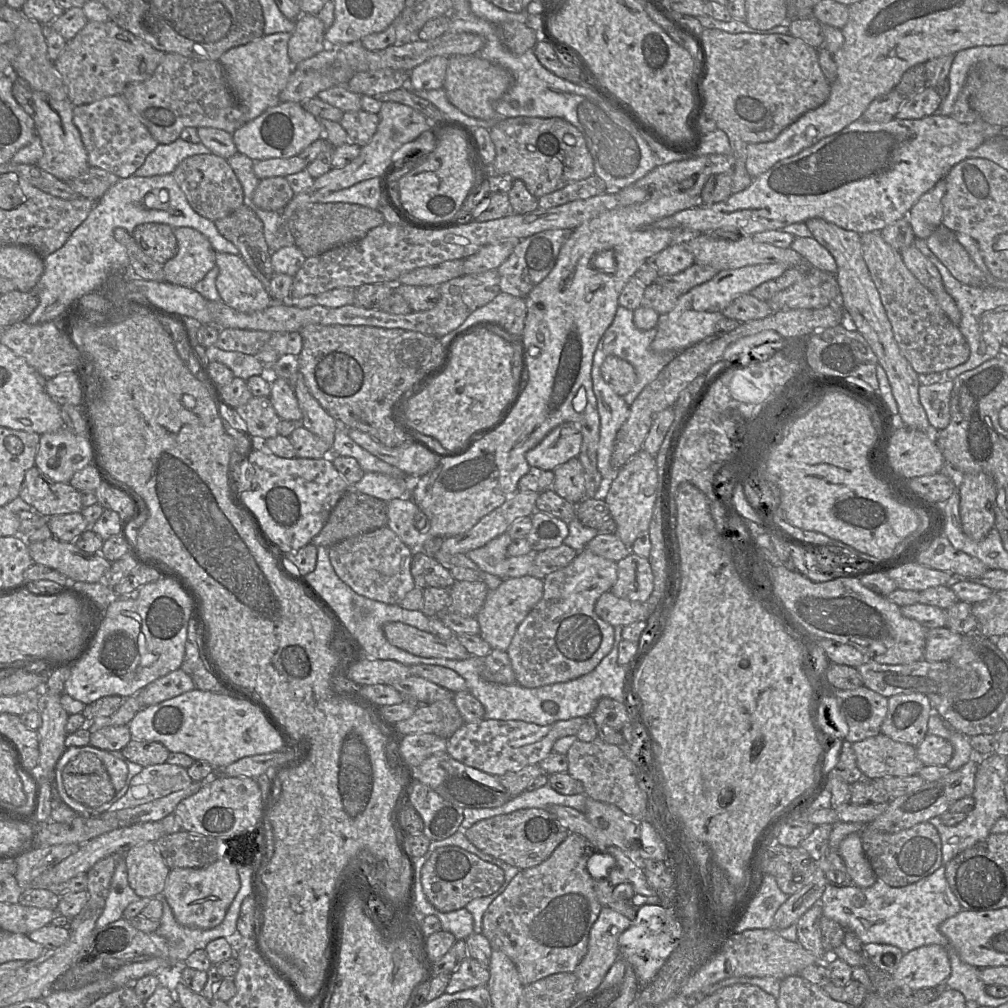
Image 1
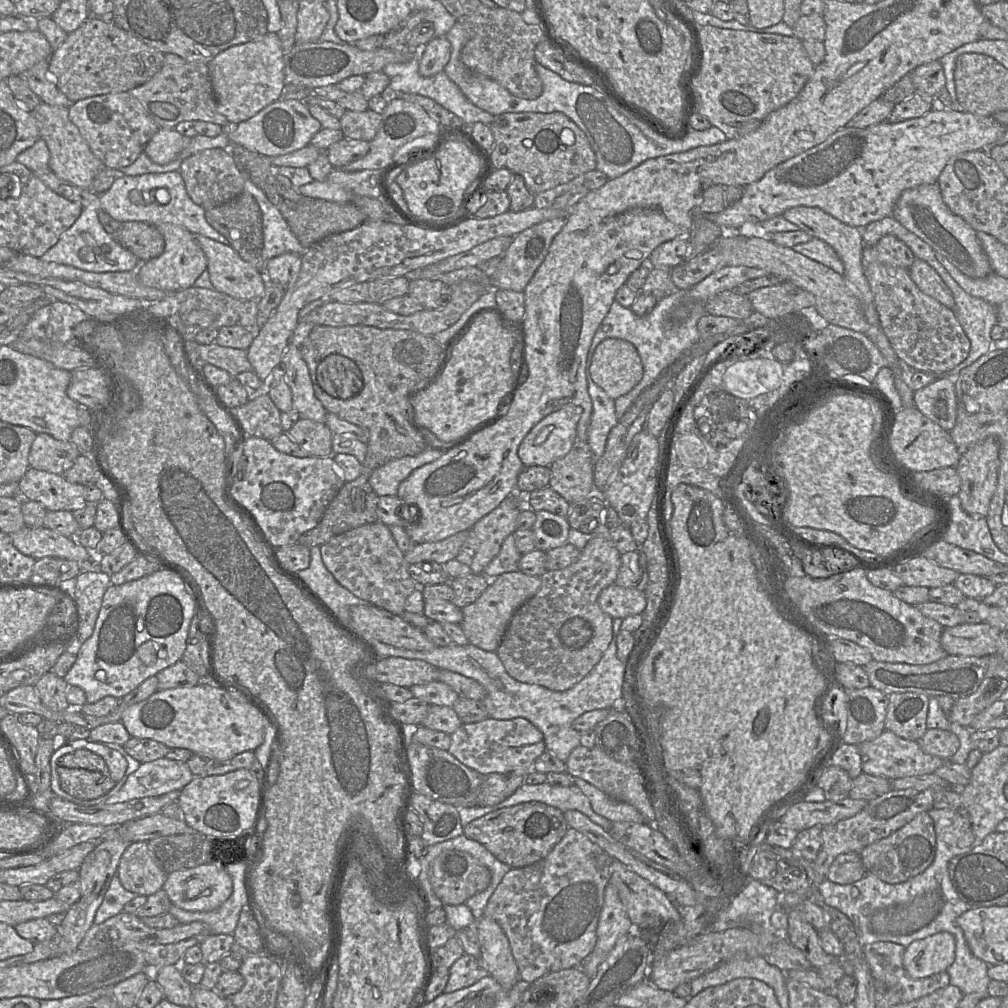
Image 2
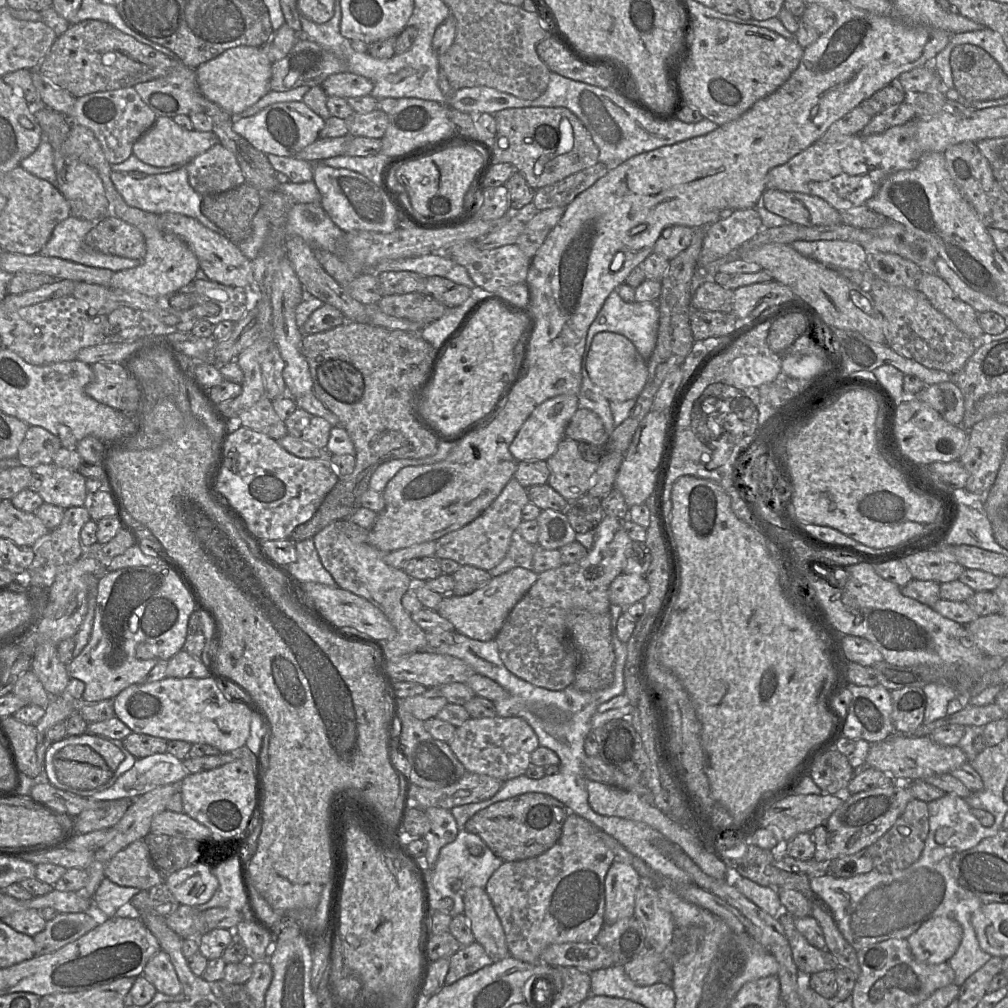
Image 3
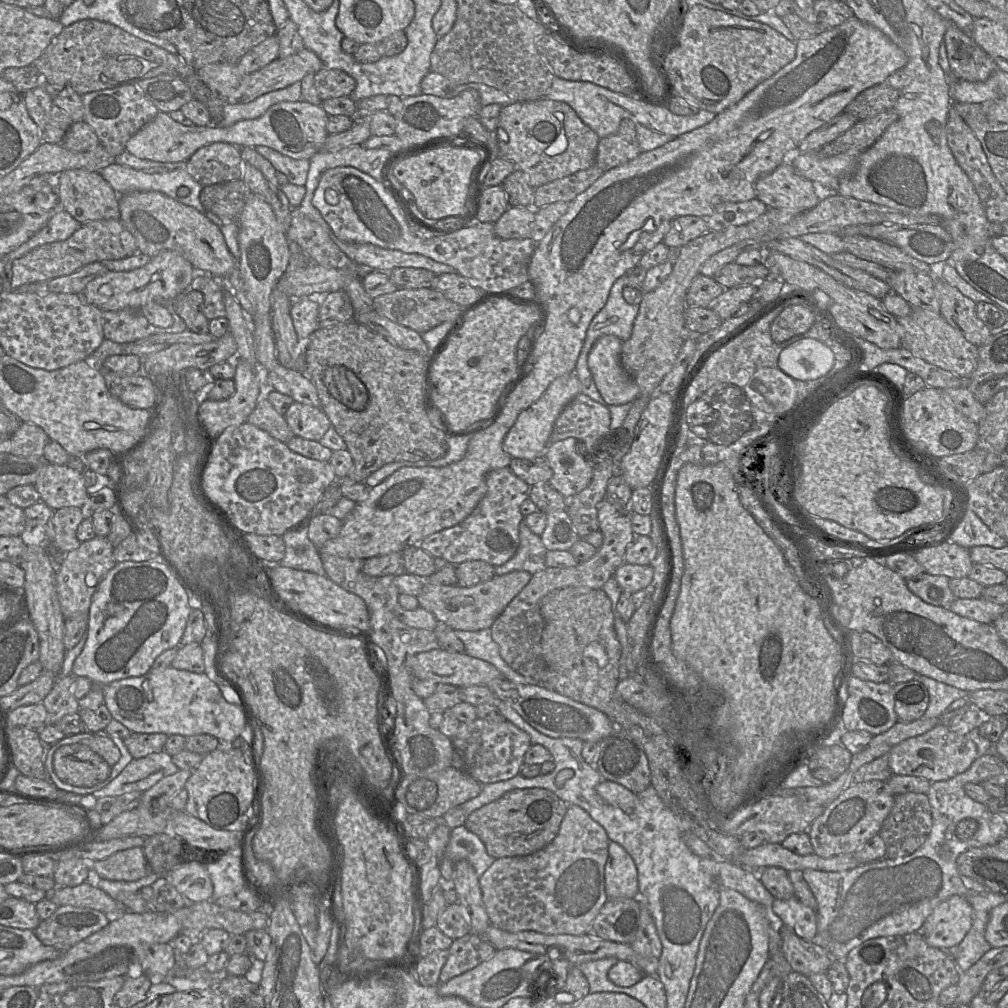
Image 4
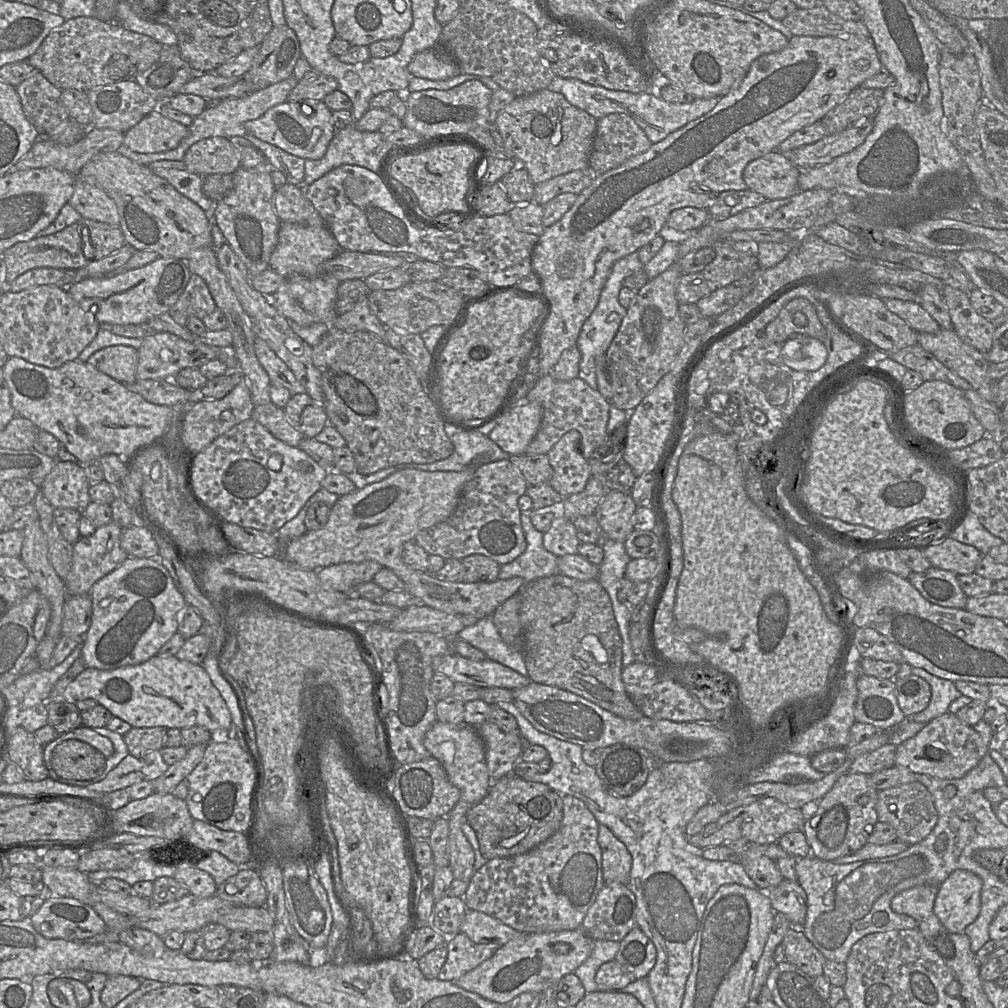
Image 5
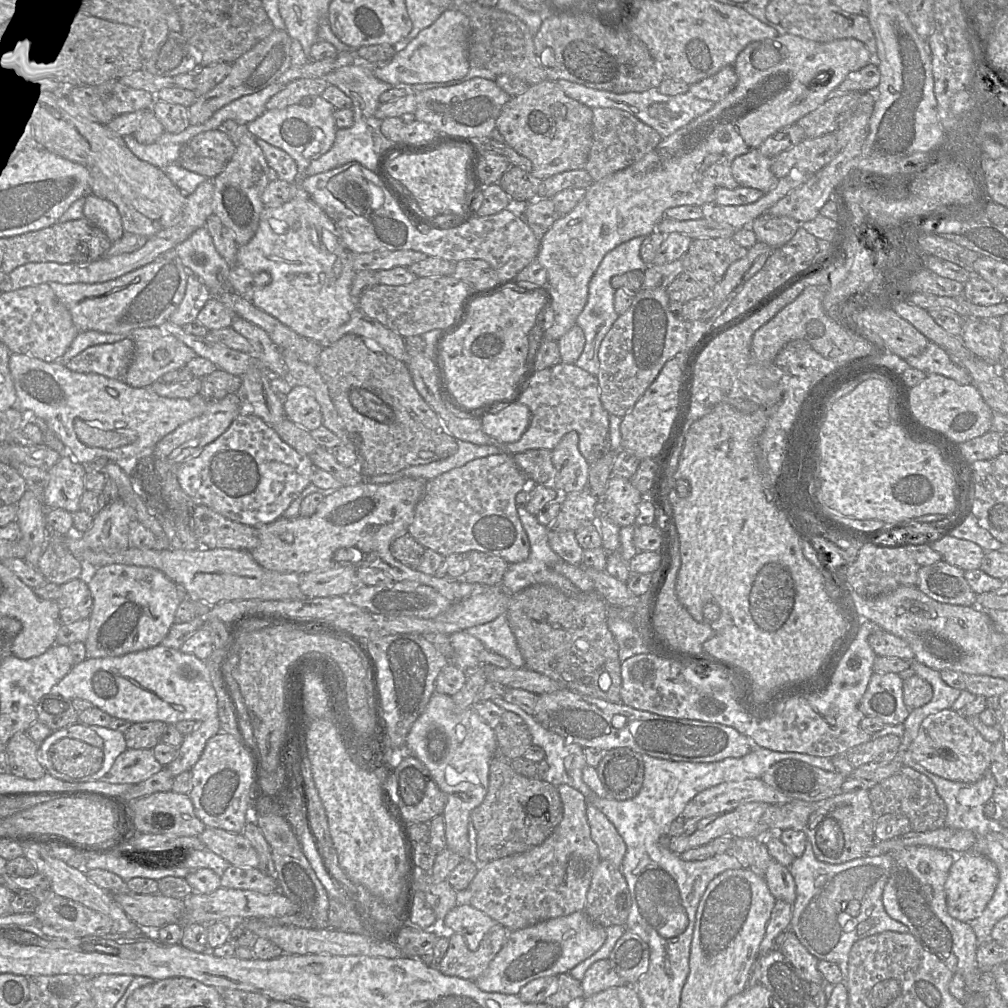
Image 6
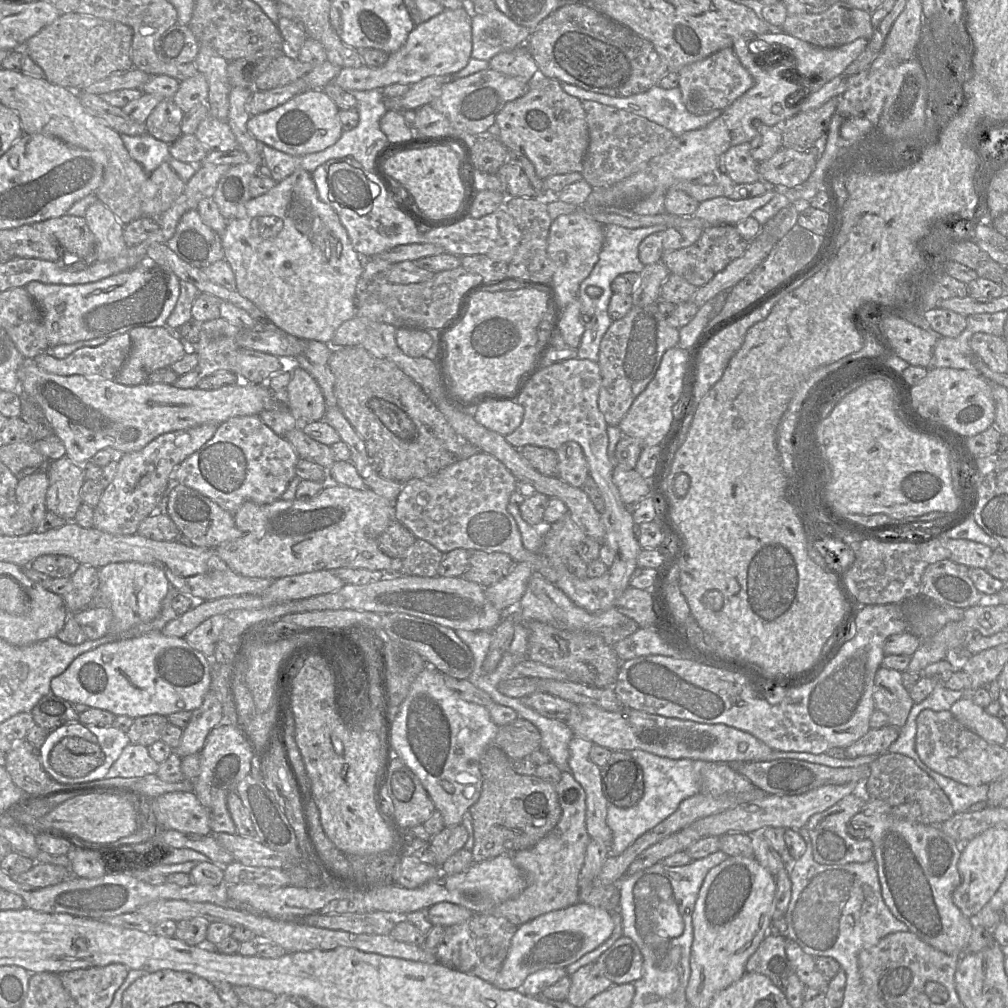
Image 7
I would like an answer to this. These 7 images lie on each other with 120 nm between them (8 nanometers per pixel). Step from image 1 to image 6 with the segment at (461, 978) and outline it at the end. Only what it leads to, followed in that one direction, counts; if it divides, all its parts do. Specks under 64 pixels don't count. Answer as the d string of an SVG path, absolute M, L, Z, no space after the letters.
M496 924L484 935L475 951L467 947L466 941L460 933L451 934L448 939L448 950L438 969L447 976L475 981L486 971L491 961L502 949L510 932L503 925Z

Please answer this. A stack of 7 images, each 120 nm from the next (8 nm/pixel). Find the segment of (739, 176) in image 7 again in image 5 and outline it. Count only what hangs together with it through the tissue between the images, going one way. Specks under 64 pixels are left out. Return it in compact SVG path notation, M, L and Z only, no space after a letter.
M779 151L757 158L745 167L743 180L748 190L763 195L767 201L791 197L798 193L801 169Z

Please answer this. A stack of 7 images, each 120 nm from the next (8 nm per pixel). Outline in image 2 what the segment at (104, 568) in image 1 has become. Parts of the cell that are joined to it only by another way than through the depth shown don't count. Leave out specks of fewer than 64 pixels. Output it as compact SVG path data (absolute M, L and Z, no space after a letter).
M25 526L8 535L18 551L35 560L43 557L74 560L79 563L79 568L84 568L85 571L101 571L99 563L105 554L87 550L79 545L74 538L65 537L51 529Z

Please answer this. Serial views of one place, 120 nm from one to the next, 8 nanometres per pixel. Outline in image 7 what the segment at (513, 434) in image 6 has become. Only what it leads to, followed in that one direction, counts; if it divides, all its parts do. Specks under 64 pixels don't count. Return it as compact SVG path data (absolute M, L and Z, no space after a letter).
M487 400L473 410L473 416L484 427L508 435L520 426L524 407L516 401Z

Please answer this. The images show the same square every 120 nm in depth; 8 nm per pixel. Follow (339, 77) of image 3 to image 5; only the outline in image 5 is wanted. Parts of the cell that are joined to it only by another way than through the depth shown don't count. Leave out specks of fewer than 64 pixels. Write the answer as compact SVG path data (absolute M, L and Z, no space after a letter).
M310 70L297 82L295 88L289 93L287 101L300 103L304 100L323 101L335 90L338 90L338 83L333 77Z

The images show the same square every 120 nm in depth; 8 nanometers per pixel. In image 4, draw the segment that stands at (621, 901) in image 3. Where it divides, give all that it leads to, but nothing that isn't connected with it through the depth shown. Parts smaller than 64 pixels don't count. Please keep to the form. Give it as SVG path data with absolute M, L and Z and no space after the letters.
M616 842L608 845L604 869L605 891L608 899L637 898L638 873L632 857Z

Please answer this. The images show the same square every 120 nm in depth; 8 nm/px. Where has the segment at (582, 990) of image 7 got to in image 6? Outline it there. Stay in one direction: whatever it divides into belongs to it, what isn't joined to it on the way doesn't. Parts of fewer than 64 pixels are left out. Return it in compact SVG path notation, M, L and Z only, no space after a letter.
M608 959L593 963L585 972L581 981L583 999L613 987L626 985L616 973Z

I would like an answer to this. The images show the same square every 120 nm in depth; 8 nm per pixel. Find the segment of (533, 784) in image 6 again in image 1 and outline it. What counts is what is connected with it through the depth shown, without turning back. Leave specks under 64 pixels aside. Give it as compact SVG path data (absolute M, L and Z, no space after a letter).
M525 808L480 820L464 830L467 839L480 851L518 869L545 861L570 832L556 815L546 809Z

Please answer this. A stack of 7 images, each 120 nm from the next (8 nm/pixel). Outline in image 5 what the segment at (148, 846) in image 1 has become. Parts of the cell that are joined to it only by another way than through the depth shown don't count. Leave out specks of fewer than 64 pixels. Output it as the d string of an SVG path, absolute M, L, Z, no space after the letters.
M96 848L80 852L77 869L83 873L99 870L123 870L130 868L134 855L122 848Z

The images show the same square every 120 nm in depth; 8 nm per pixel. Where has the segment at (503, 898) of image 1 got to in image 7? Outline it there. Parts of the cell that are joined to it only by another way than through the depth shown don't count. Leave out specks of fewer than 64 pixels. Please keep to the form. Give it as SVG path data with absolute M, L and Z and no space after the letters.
M566 771L561 773L561 779L555 785L555 788L562 811L559 822L535 845L512 854L515 865L525 876L525 889L518 896L498 904L489 912L493 916L506 918L516 926L550 911L564 909L580 902L579 876L584 864L586 849L591 840L586 830L585 792L572 774Z

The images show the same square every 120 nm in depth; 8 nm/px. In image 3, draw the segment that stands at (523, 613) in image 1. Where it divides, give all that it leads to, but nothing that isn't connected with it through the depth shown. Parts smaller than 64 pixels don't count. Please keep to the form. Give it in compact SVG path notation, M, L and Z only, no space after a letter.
M513 568L498 577L492 577L486 585L471 594L465 596L443 595L436 611L453 624L457 633L478 641L490 641L495 639L511 610L537 579L538 574L534 571Z

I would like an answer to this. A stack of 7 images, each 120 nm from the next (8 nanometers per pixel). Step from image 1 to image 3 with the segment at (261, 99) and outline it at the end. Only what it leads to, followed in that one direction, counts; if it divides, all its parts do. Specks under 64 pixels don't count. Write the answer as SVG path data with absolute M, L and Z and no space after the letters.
M238 46L195 69L202 94L231 115L237 115L255 104L270 90L272 63L262 47Z

